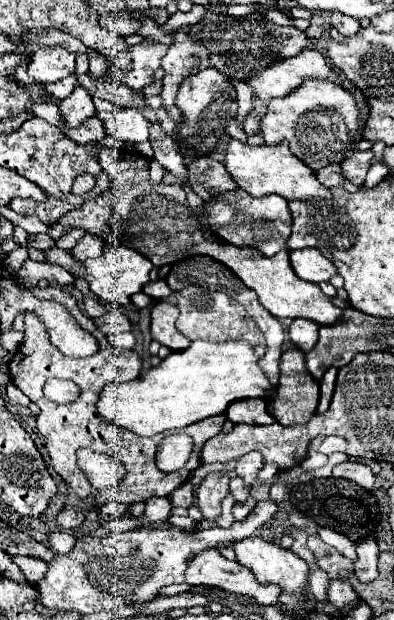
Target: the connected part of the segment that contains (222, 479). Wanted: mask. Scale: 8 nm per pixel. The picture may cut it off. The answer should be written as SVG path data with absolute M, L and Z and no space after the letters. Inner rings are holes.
M225 472L209 474L203 484L197 488L197 506L203 514L203 520L215 522L221 516L221 500L229 494L229 478Z

